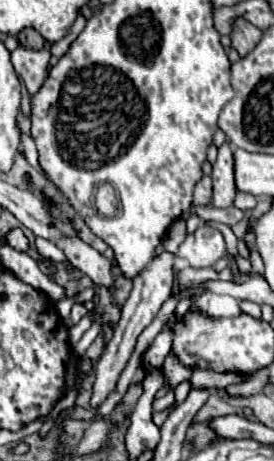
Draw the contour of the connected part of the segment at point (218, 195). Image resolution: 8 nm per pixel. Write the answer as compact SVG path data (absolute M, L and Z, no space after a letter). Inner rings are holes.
M229 142L219 148L217 162L213 164L213 206L227 208L235 198L235 176L233 176L233 150Z

